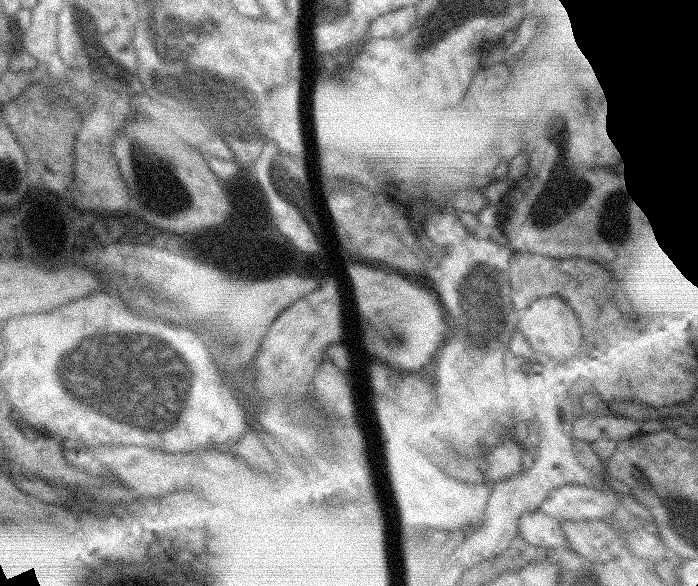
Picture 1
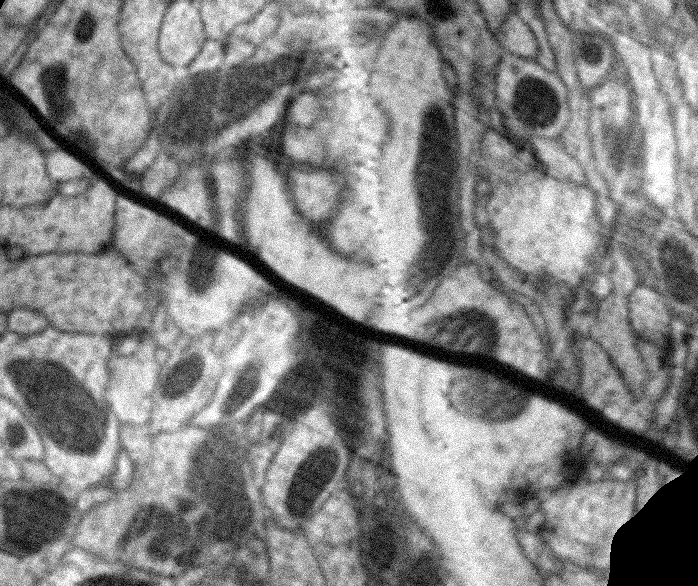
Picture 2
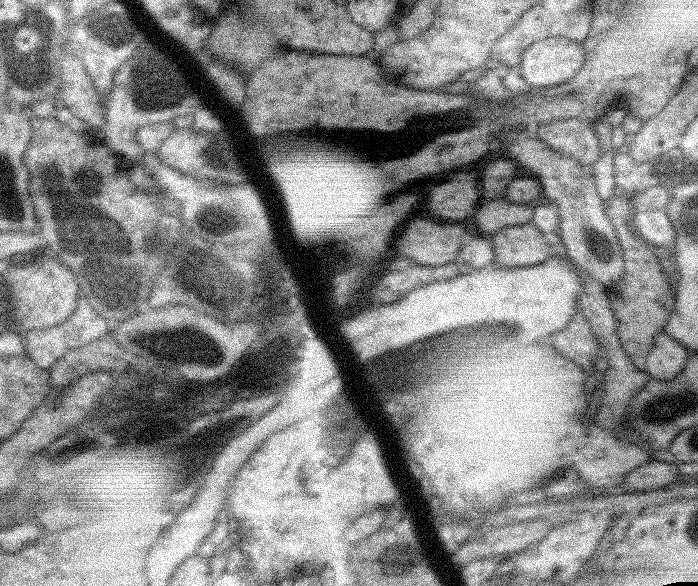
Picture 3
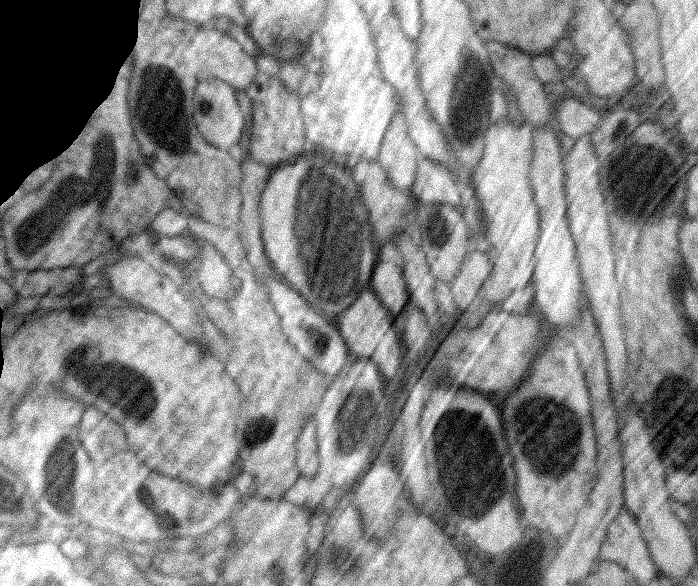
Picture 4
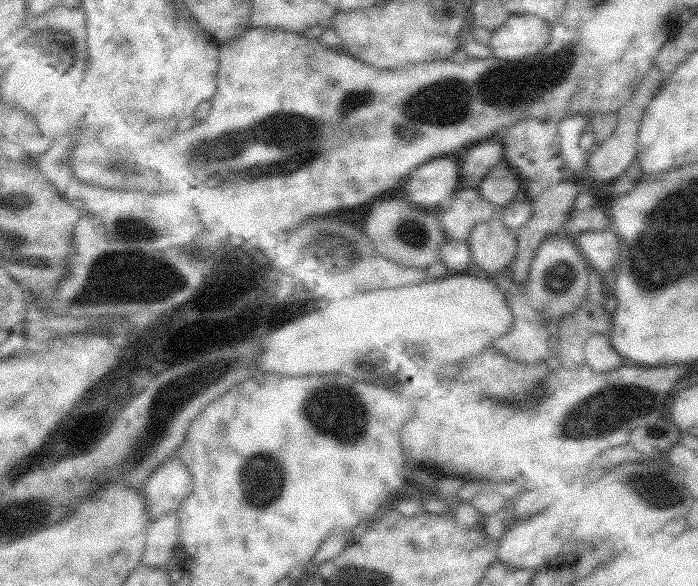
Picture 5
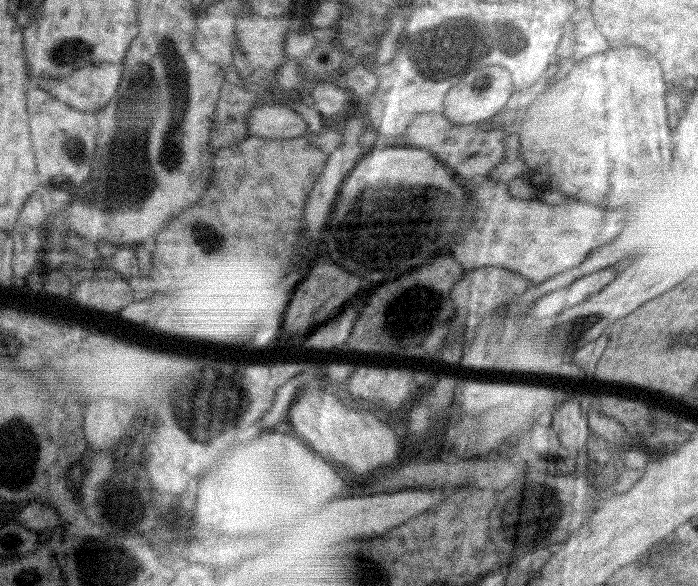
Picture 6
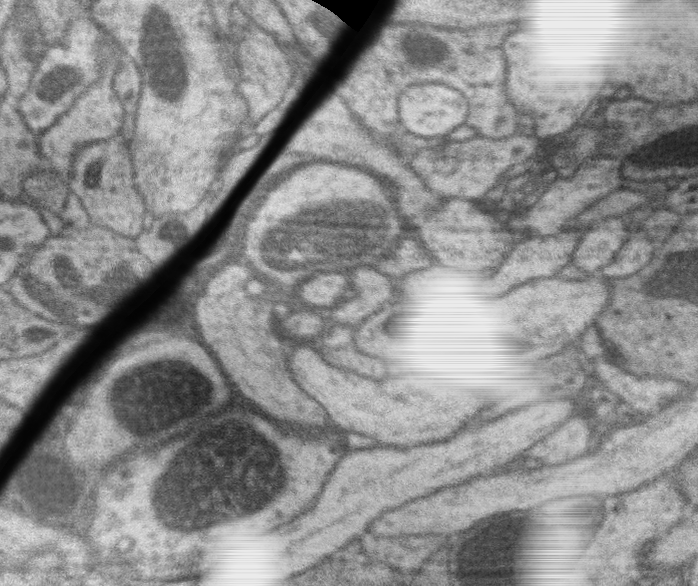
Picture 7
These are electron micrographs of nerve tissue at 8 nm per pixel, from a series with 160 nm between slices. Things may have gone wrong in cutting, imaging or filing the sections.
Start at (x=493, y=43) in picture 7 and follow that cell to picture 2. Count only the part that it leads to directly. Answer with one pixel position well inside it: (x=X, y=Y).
(x=141, y=17)

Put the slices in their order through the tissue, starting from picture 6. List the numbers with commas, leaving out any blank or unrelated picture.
6, 4, 7, 1, 2, 3, 5

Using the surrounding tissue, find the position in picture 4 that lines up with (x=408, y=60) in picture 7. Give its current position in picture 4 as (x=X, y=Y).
(x=172, y=116)

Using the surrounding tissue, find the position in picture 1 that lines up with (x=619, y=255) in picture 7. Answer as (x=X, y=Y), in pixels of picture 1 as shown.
(x=555, y=528)

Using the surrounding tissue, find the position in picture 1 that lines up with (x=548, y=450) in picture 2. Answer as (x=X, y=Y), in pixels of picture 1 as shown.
(x=13, y=383)

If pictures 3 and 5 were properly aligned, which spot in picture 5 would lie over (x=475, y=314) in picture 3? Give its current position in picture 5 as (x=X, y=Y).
(x=443, y=322)

